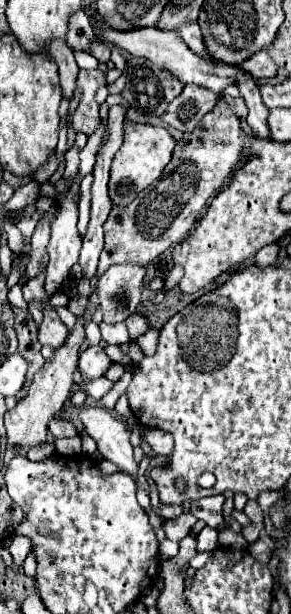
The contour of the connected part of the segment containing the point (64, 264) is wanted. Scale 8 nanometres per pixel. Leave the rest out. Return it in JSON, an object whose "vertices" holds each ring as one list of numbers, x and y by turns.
{"vertices":[[75,184,59,204,59,214,51,224,51,242,47,246,49,264,45,270,45,290,57,294,63,290,71,266,79,258,81,236,77,232,77,194,79,184]]}

